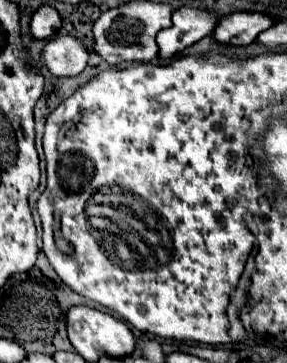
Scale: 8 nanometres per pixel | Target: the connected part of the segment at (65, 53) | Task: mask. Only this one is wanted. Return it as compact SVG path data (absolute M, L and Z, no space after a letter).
M73 35L53 37L43 51L43 61L53 75L73 77L85 69L89 61L89 49Z

